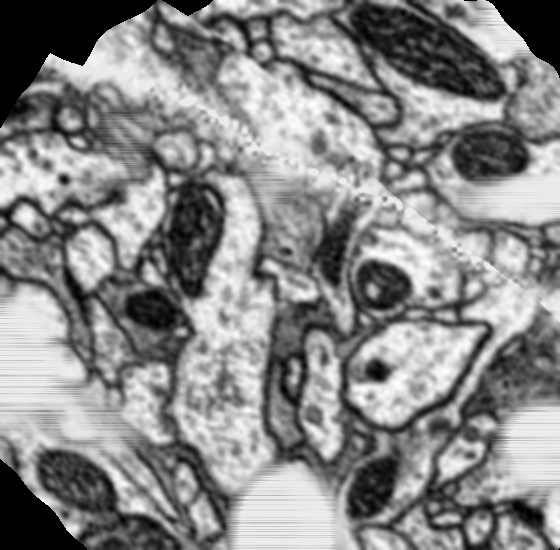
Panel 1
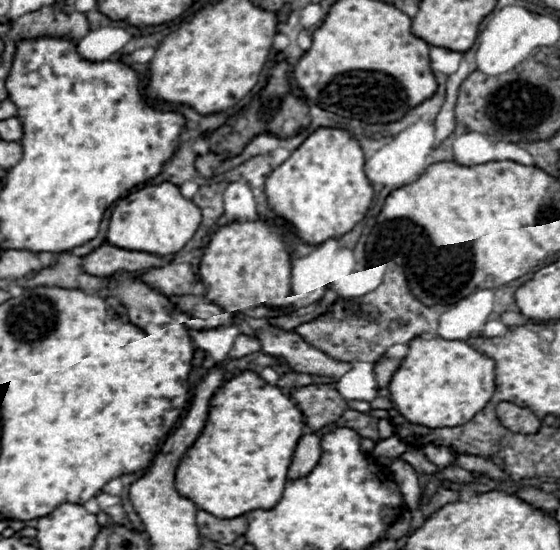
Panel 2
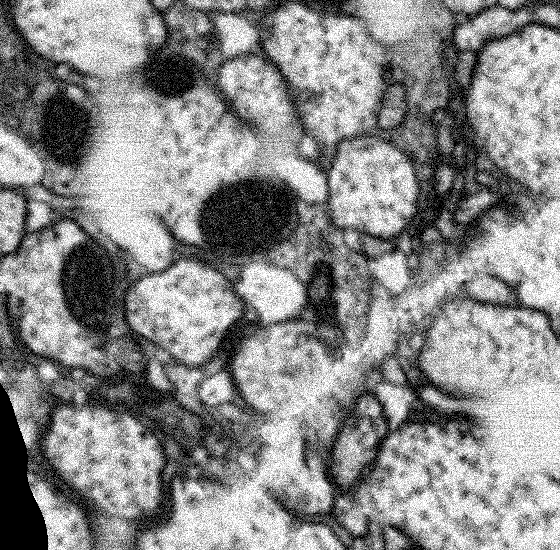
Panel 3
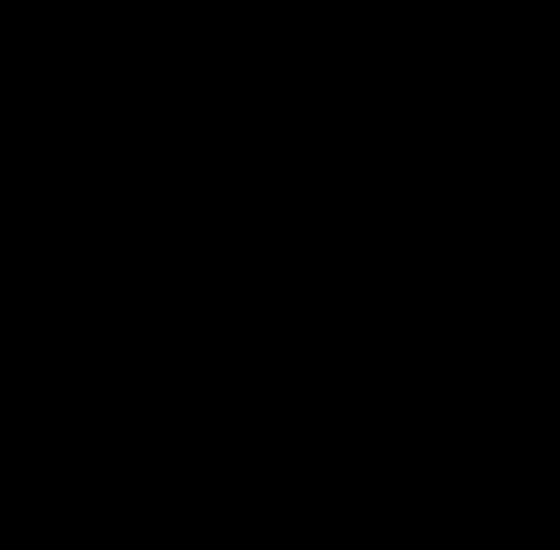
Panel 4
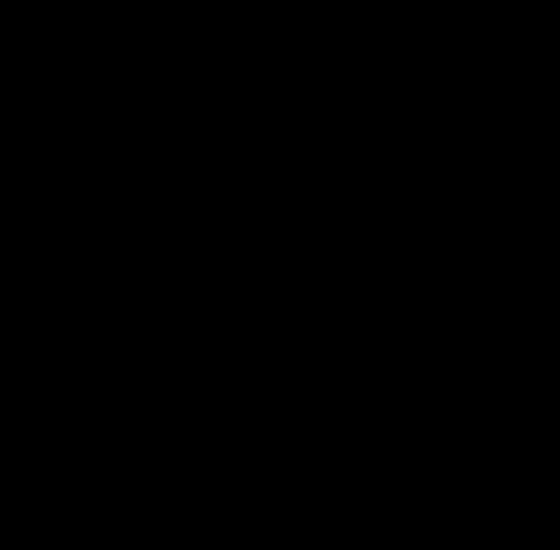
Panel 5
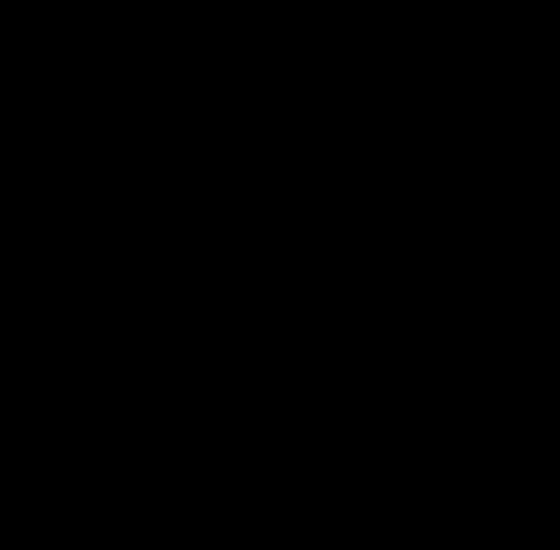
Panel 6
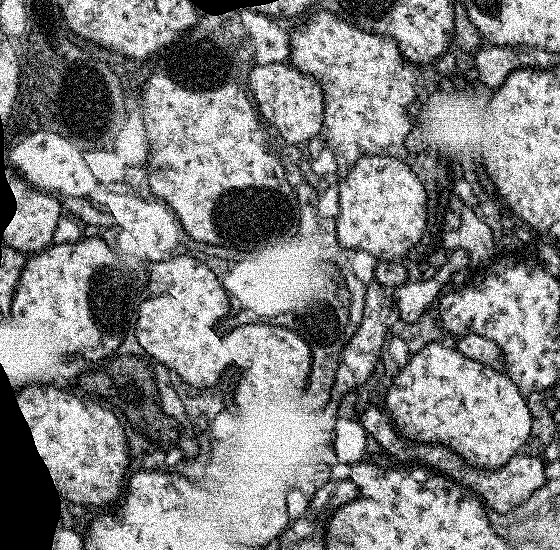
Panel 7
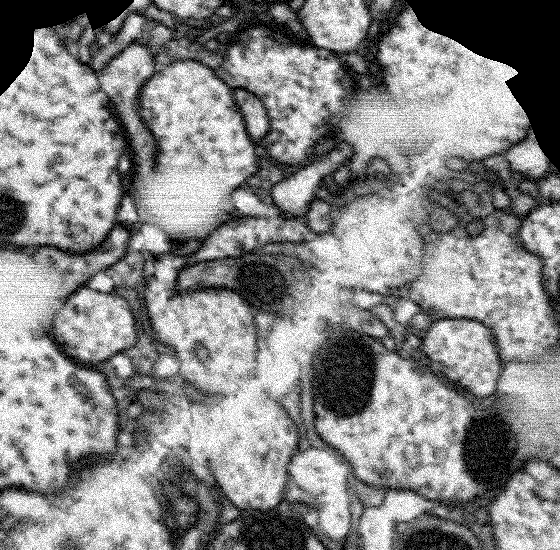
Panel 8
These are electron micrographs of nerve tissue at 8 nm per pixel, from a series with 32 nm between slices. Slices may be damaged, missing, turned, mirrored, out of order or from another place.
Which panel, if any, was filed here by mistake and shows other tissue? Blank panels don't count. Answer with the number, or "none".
1

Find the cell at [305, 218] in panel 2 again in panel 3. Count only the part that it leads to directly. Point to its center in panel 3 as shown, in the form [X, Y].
[186, 311]

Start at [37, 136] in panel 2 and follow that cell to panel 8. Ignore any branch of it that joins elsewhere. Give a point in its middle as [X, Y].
[18, 413]

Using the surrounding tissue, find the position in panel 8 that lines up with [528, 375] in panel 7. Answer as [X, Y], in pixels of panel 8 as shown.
[236, 69]

